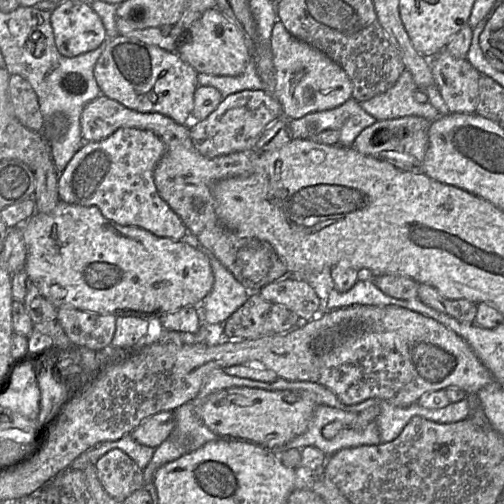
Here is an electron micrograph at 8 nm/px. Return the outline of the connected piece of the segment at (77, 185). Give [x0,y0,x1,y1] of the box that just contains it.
[59,128,189,240]

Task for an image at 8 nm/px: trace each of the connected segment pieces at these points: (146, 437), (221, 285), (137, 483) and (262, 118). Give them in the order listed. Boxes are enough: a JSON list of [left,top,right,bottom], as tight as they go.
[[130,411,175,449],[199,250,259,324],[95,449,145,501],[188,90,282,158]]

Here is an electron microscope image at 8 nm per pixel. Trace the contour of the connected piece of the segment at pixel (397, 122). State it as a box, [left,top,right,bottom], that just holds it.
[351,116,432,172]

